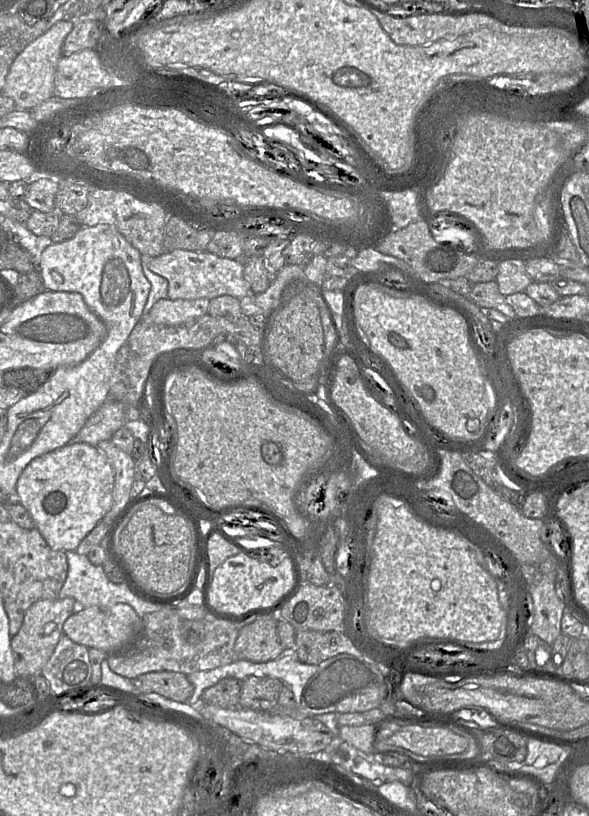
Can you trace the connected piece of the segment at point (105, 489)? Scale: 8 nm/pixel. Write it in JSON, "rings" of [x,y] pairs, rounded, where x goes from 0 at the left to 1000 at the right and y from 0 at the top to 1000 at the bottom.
{"rings":[[[148,543],[102,548],[56,563],[31,586],[27,600],[80,667],[97,675],[129,675],[139,662],[188,624],[195,578],[182,560]]]}

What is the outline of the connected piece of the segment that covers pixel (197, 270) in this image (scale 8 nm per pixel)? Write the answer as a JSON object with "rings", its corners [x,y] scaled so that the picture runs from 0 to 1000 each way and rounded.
{"rings":[[[299,305],[256,316],[253,330],[285,344],[285,366],[355,368],[389,362],[402,366],[428,360],[424,348],[414,341],[413,320],[372,315],[353,308]]]}

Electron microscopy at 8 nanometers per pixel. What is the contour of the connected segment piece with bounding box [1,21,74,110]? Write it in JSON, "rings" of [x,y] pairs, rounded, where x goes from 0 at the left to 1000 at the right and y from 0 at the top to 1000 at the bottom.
{"rings":[[[119,26],[97,27],[46,55],[25,71],[15,83],[2,115],[20,120],[29,134],[53,135],[92,116],[92,98],[105,70],[105,55],[124,33],[126,29]]]}

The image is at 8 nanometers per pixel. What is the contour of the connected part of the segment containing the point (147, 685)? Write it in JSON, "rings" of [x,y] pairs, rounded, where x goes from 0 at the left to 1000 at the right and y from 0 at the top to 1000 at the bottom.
{"rings":[[[253,824],[222,832],[222,835],[239,849],[267,849],[304,862],[314,862],[328,850],[328,839],[309,825]]]}

